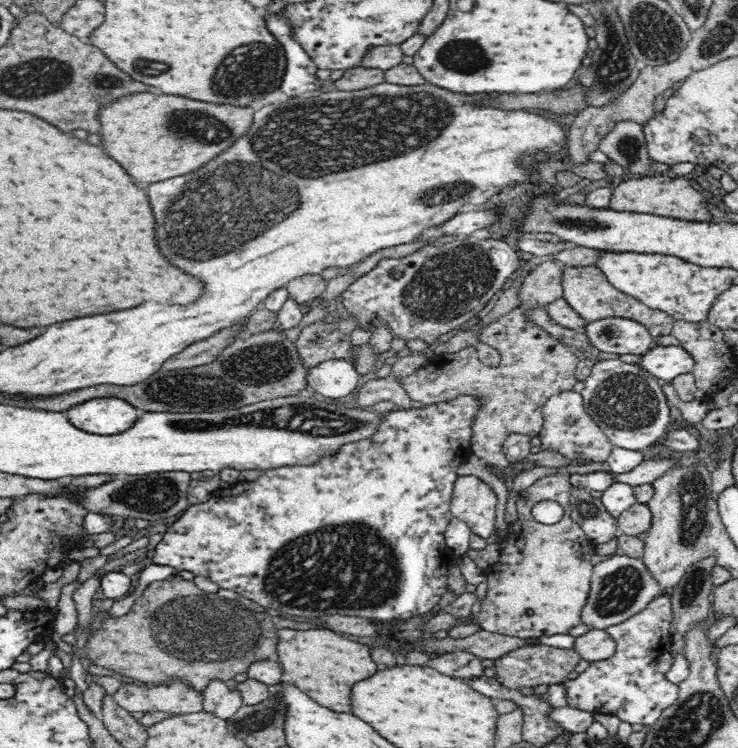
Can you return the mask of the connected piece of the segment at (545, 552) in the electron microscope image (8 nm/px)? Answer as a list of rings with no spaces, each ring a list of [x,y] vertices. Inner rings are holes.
[[[568,472],[552,473],[538,478],[526,490],[516,494],[516,512],[518,518],[508,525],[508,534],[500,541],[498,562],[486,572],[487,591],[476,606],[476,618],[484,631],[500,635],[536,639],[541,636],[566,634],[578,624],[582,624],[580,611],[586,602],[593,568],[590,558],[595,554],[595,544],[586,539],[585,533],[571,518],[572,482]],[[552,501],[560,504],[564,510],[564,519],[557,524],[546,525],[536,522],[531,513],[538,502]]]

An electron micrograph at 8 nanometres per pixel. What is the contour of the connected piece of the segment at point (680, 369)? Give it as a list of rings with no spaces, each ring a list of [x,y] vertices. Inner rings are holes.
[[[653,346],[635,363],[662,383],[693,370],[692,357],[681,346]]]

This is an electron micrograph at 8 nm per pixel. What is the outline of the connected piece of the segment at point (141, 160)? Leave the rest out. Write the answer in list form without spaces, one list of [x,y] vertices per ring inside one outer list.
[[[148,91],[125,94],[102,103],[97,110],[104,152],[114,158],[132,182],[150,184],[196,170],[226,150],[252,122],[252,107],[218,105]]]

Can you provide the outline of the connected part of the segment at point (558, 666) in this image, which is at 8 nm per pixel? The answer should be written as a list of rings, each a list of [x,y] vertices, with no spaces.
[[[540,644],[524,645],[493,660],[493,677],[508,690],[534,689],[542,684],[549,687],[551,684],[561,684],[566,679],[566,675],[574,670],[580,659],[581,656],[574,649]]]

